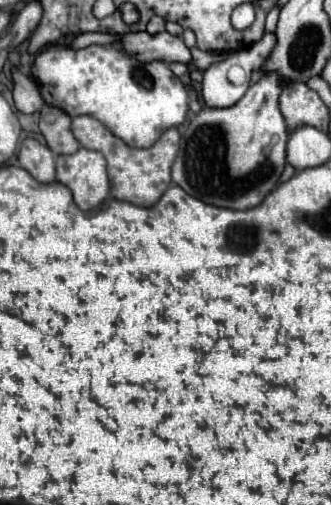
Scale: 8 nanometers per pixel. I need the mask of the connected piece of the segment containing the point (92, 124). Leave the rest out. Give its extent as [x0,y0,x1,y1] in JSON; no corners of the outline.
[74,115,180,207]

